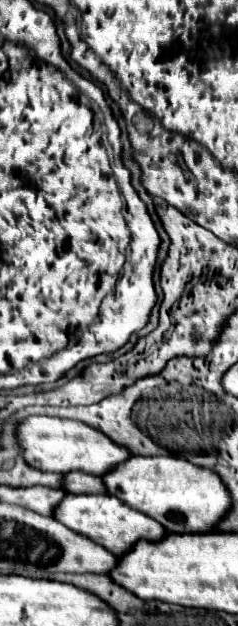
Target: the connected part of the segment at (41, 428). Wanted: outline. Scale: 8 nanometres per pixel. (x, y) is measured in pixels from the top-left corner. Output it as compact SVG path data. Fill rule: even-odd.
M29 416L17 426L17 442L21 446L23 460L41 472L87 472L93 476L103 476L105 470L115 468L131 456L131 452L119 444L113 444L103 432L77 422L49 416Z

